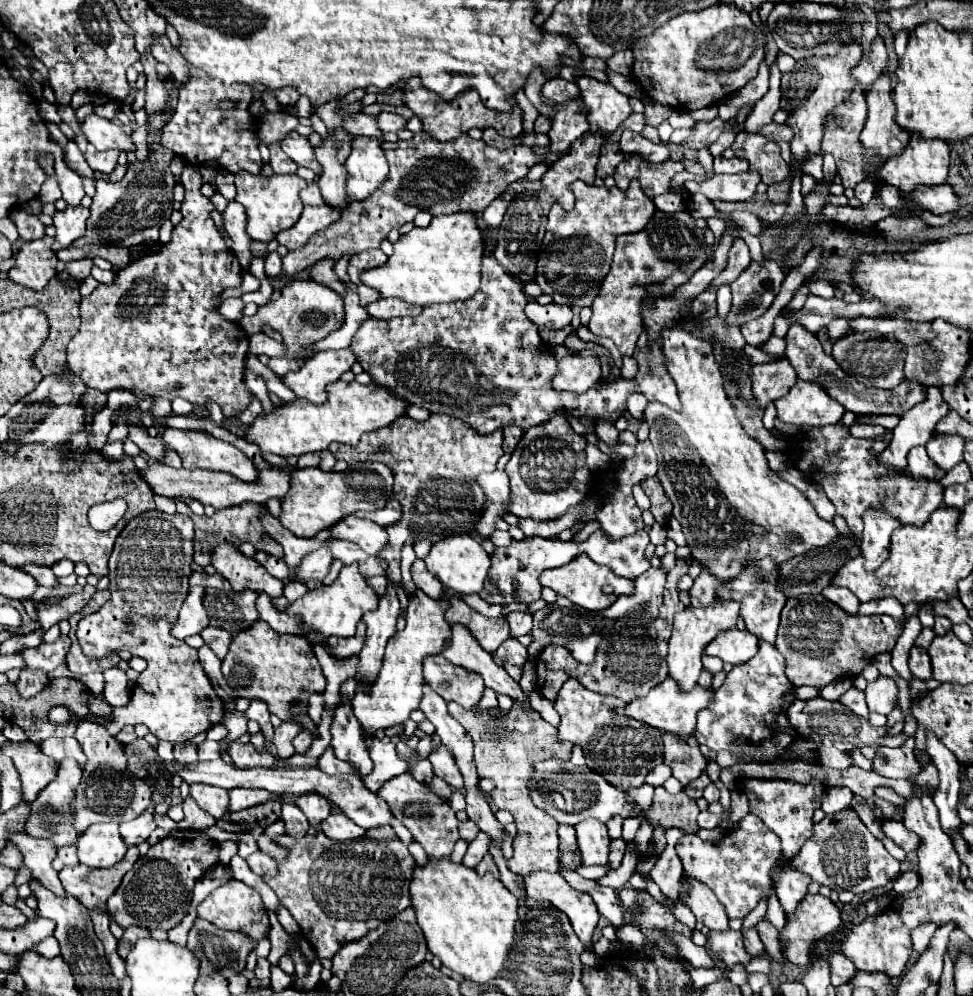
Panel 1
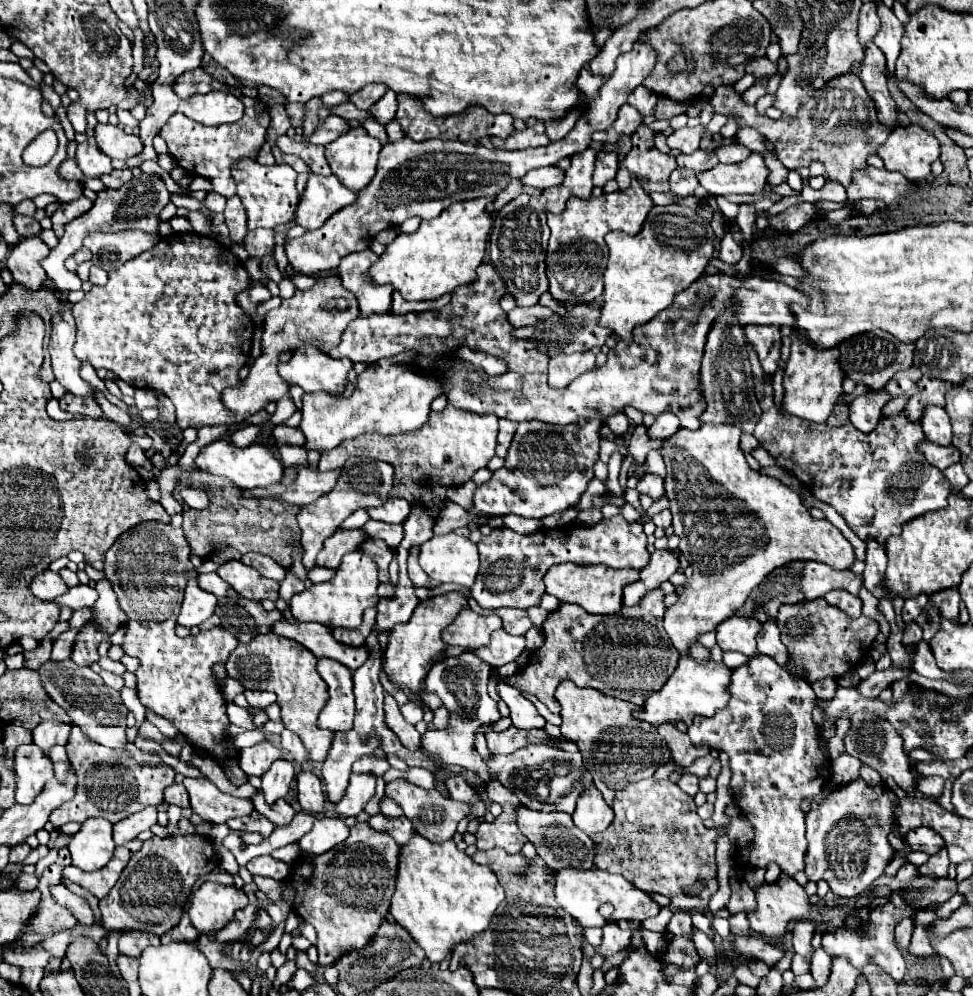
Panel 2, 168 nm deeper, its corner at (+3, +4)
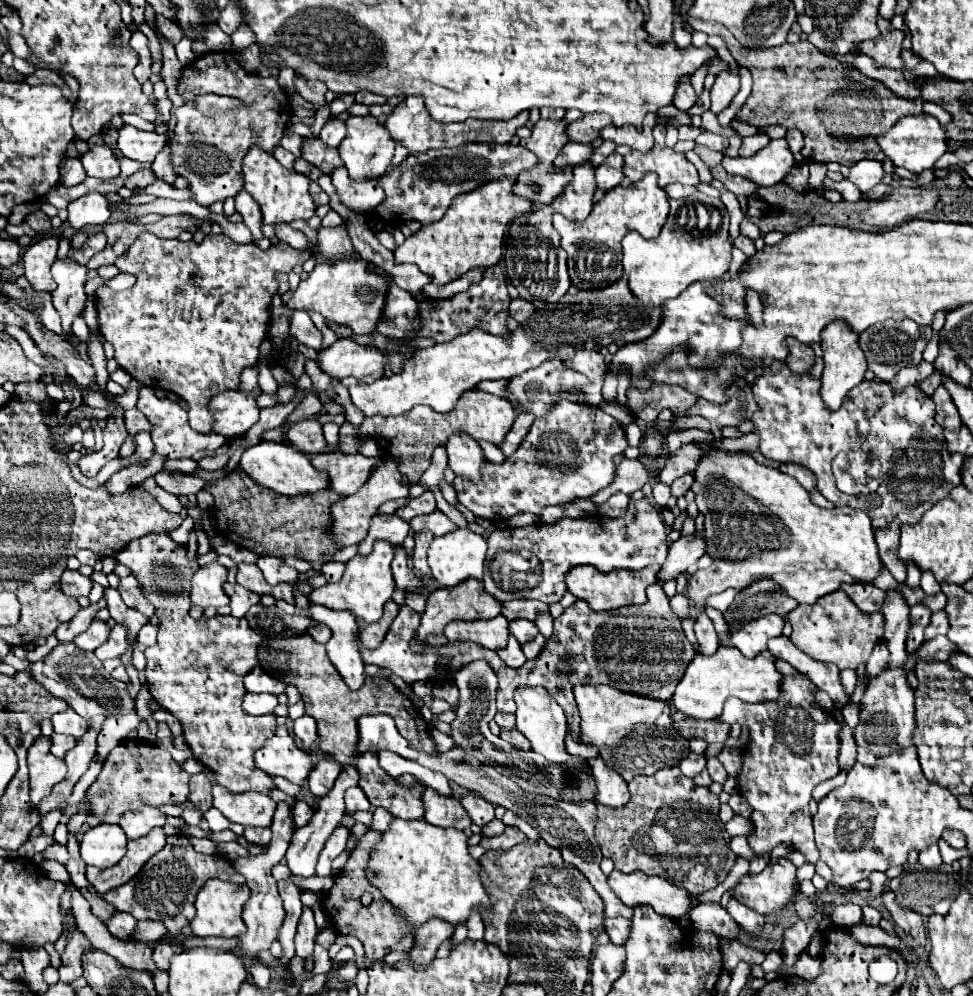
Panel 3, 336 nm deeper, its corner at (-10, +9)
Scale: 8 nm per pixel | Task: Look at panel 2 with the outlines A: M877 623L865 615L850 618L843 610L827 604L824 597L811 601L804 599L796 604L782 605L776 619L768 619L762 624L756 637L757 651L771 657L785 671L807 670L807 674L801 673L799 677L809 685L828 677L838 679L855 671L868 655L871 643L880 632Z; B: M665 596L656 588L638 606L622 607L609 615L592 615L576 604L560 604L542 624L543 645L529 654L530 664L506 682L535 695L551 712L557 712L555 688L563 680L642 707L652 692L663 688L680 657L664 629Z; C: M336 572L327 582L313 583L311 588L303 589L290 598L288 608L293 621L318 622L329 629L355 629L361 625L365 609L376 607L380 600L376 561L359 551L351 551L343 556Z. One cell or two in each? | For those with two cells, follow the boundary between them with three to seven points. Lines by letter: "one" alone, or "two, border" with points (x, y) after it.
A: two, border (776, 619), (775, 622), (779, 631), (780, 641), (786, 648), (787, 662), (792, 671)
B: one
C: one

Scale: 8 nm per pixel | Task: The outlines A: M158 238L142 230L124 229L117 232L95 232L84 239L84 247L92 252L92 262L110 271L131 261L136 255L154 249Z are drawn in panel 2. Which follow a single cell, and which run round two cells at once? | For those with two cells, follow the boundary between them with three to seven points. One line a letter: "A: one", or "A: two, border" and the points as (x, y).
A: one

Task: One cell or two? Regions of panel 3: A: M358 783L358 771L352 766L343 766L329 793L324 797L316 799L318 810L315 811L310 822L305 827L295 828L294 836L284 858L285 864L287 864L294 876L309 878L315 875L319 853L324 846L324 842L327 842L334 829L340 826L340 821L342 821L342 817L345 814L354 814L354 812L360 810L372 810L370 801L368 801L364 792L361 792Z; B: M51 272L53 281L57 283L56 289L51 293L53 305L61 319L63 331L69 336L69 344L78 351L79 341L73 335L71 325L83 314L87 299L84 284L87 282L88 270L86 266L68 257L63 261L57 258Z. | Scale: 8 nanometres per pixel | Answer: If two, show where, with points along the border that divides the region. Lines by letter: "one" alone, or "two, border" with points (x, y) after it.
A: two, border (357, 786), (350, 786), (344, 792), (345, 813)
B: one

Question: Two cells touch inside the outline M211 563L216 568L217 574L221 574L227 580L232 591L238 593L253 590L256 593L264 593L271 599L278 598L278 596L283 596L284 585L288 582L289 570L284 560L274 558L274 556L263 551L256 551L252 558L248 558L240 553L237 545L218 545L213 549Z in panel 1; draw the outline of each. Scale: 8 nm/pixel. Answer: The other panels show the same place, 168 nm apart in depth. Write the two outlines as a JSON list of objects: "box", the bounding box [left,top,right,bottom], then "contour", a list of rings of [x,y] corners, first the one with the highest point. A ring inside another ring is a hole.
[{"box":[211,545,285,599],"contour":[[[237,545],[215,546],[211,563],[217,574],[227,580],[232,591],[245,593],[253,590],[256,593],[264,593],[271,599],[283,596],[285,582],[271,577],[253,558],[241,554]]]},{"box":[252,551,289,583],"contour":[[[256,551],[252,558],[258,562],[258,565],[266,569],[266,573],[270,574],[271,577],[277,580],[282,580],[282,582],[287,583],[289,577],[289,570],[284,560],[274,558],[270,554],[263,551]]]}]

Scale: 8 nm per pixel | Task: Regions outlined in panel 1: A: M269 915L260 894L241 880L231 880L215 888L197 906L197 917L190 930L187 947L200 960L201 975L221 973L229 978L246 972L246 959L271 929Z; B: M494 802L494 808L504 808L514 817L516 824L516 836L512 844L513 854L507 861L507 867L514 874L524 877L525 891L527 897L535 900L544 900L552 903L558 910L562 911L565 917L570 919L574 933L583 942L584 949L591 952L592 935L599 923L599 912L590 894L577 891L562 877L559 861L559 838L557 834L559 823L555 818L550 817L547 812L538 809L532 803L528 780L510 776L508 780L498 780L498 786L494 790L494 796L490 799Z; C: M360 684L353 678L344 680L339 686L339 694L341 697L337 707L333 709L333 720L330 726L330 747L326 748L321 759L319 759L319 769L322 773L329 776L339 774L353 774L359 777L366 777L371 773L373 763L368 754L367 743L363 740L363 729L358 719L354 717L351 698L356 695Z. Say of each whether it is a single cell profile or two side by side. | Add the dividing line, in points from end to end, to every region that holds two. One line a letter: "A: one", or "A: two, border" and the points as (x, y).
A: two, border (197, 917), (221, 929), (242, 930), (255, 944)
B: two, border (559, 871), (540, 869), (531, 871), (524, 878)
C: two, border (330, 746), (337, 757), (349, 761), (354, 766), (357, 774)

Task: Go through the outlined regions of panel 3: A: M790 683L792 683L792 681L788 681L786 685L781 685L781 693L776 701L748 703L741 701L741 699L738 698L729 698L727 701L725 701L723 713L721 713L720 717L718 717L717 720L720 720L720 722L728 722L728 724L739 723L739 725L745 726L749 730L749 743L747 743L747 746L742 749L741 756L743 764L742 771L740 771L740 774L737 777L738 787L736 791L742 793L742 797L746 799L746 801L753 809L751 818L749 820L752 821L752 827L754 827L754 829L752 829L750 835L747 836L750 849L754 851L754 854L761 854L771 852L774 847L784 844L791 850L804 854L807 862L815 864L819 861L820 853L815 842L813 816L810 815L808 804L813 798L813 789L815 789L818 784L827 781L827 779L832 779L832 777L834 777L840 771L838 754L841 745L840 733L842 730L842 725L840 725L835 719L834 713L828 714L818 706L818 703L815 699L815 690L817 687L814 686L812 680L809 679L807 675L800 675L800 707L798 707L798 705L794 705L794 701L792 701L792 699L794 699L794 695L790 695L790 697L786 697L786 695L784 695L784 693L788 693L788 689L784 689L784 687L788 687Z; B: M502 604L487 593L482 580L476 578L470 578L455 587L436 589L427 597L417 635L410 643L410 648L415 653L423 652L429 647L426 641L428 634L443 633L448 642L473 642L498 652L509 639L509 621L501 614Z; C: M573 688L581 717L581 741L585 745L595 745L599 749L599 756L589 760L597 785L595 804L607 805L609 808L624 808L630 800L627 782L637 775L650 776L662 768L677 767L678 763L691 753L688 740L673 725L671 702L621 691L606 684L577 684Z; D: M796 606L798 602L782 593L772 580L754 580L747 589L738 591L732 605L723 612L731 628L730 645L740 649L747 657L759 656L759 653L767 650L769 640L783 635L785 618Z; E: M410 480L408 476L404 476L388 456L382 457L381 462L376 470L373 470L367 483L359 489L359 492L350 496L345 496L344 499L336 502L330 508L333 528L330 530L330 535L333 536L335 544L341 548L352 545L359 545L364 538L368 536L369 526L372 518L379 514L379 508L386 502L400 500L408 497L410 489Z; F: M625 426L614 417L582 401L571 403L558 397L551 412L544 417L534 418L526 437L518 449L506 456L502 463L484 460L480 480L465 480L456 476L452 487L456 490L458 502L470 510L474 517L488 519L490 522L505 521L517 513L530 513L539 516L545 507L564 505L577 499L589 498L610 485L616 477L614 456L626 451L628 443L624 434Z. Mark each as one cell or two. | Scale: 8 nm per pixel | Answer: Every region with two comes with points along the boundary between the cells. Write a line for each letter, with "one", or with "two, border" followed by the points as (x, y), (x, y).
A: one
B: two, border (500, 614), (487, 619), (452, 620), (443, 629), (443, 632)
C: two, border (599, 756), (614, 769), (627, 781)
D: two, border (785, 617), (771, 613), (748, 621), (733, 623), (730, 627)
E: one
F: one

